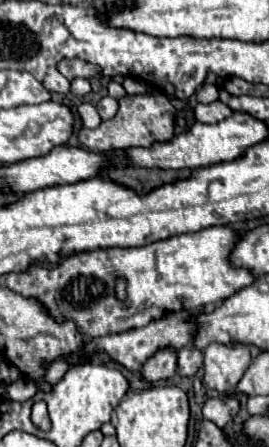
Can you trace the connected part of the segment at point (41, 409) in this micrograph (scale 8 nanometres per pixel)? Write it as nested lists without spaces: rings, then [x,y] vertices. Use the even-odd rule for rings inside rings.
[[[35,403],[35,405],[33,405],[31,419],[33,419],[33,423],[35,423],[41,431],[49,431],[49,429],[51,429],[51,419],[49,419],[49,415],[47,415],[47,407],[45,407],[45,405]]]

